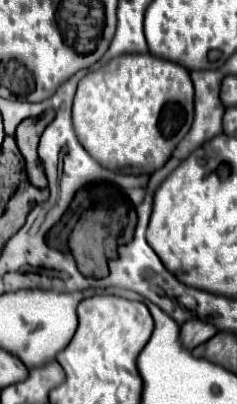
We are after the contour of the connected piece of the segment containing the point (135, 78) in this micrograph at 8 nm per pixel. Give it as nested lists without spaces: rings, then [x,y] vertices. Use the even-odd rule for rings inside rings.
[[[121,54],[103,68],[89,72],[77,88],[73,102],[73,126],[79,142],[93,158],[109,170],[121,174],[151,174],[161,168],[179,140],[193,124],[193,82],[189,70],[177,62],[163,60],[153,54]]]

